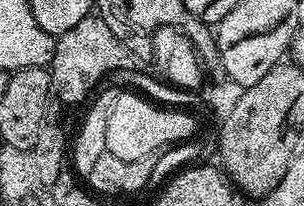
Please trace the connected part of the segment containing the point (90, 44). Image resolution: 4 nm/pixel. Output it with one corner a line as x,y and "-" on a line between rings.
90,16
79,20
79,24
75,24
75,28
60,34
53,43
53,60
47,67
52,97
56,101
58,98
61,102
81,102
86,97
85,102
94,93
93,85
100,78
102,81
108,79
109,73
113,70
130,68
129,50
125,46
128,45
122,39
117,38
115,32
111,32
111,28
107,28
107,24
99,16

